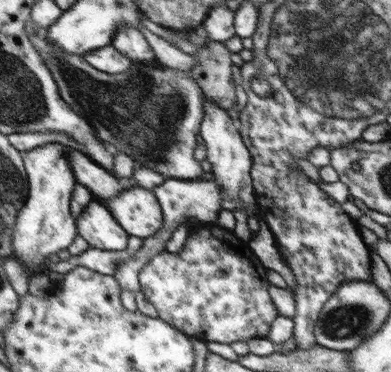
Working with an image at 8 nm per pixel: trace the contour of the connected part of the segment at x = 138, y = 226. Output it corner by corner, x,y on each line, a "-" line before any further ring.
136,185
120,191
118,196
103,203
112,210
129,237
142,240
154,236
162,228
161,203
154,195
151,190

